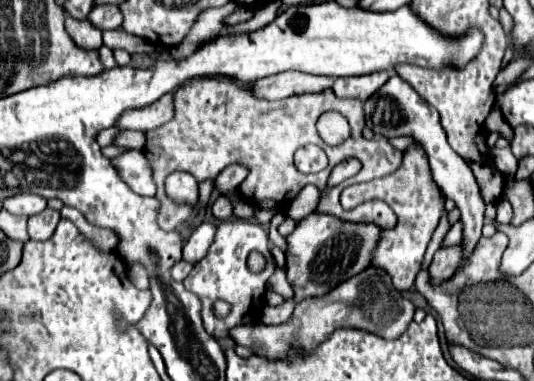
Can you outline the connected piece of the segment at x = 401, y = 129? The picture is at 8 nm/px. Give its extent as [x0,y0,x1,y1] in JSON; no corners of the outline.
[364,75,484,267]

